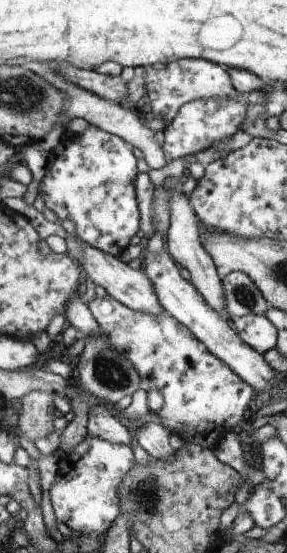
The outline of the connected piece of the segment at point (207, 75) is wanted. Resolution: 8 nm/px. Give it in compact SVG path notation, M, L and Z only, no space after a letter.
M184 59L168 64L156 63L144 70L148 80L148 102L152 114L162 117L169 127L178 116L180 109L196 99L230 99L238 97L239 90L233 83L229 67L206 59Z

